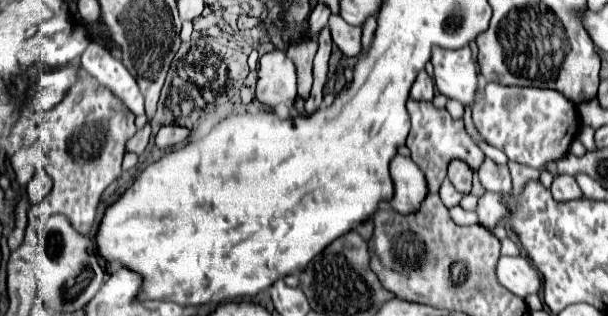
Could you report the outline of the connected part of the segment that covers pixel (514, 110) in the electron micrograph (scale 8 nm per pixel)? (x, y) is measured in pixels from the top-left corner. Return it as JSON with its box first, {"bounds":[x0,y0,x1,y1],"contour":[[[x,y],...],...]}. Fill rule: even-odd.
{"bounds":[473,83,579,169],"contour":[[[487,83],[483,97],[475,101],[473,123],[489,145],[501,149],[511,161],[533,169],[541,169],[551,159],[563,159],[579,131],[575,103],[567,101],[561,93],[537,87],[505,87],[499,83]]]}

